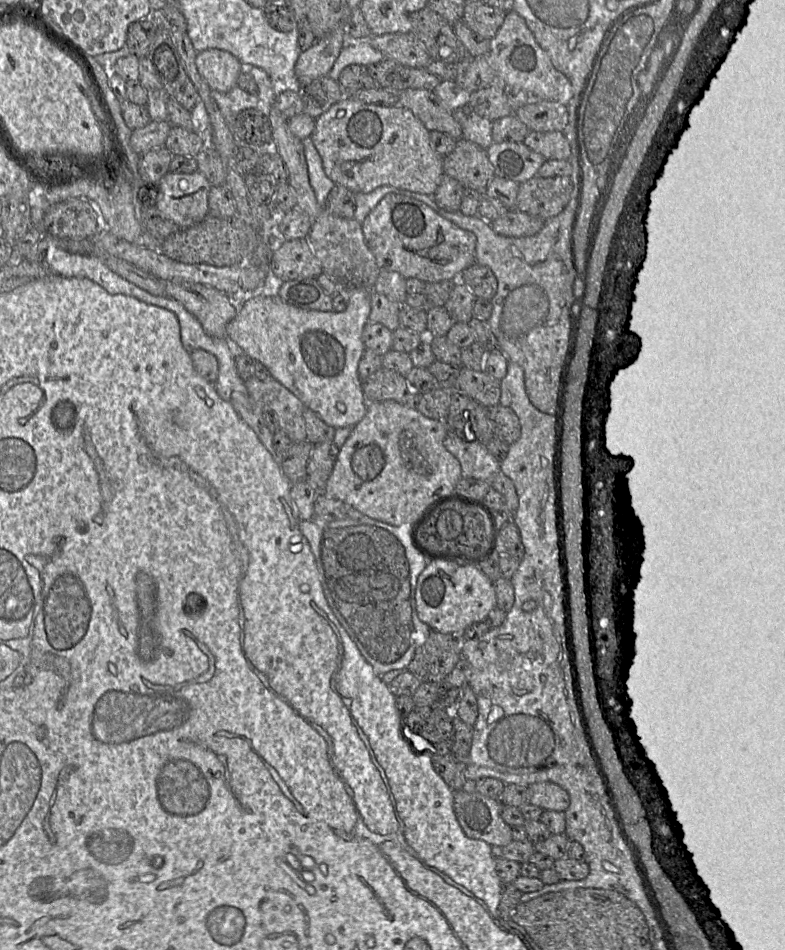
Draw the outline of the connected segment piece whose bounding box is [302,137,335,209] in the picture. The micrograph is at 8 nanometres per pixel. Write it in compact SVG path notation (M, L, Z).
M311 137L303 139L302 145L307 163L309 183L314 191L318 204L325 209L326 199L335 184L326 175L321 157L316 150Z

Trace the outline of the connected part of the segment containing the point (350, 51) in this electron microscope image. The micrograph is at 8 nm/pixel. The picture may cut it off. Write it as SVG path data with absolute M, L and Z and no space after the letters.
M367 40L347 41L327 76L333 80L338 80L342 69L348 65L369 66L383 58L385 58L384 55L378 49L372 47Z

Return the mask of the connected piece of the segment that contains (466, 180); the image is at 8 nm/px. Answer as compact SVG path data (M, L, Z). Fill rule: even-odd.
M457 140L455 149L443 158L444 174L457 180L464 189L486 192L495 177L486 150L467 140Z

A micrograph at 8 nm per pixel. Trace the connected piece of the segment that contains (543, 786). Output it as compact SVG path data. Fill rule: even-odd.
M551 782L535 783L528 788L528 803L543 811L565 812L570 805L567 792Z

